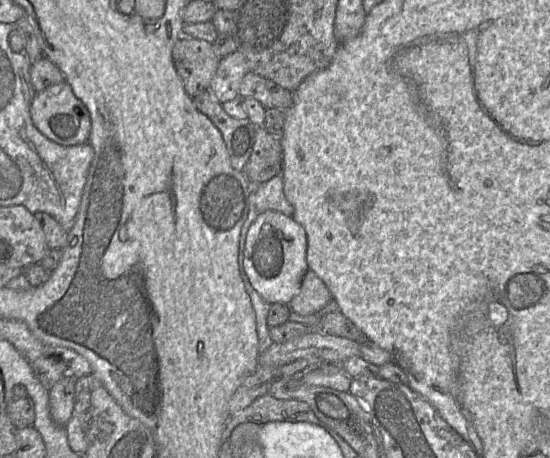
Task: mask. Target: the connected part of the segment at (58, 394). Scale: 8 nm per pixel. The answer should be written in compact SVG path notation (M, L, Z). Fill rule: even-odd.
M63 377L49 390L51 417L60 426L65 426L73 416L77 380L73 377Z

